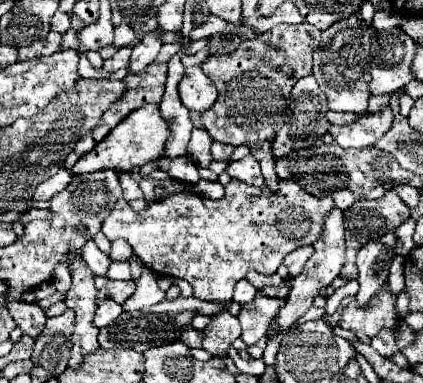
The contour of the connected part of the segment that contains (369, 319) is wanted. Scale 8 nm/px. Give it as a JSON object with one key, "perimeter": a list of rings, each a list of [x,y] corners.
{"perimeter":[[[385,287],[379,297],[373,299],[371,309],[359,309],[355,303],[349,303],[341,315],[339,325],[349,331],[361,331],[367,337],[377,335],[381,329],[395,329],[399,323],[395,313],[395,295]]]}

